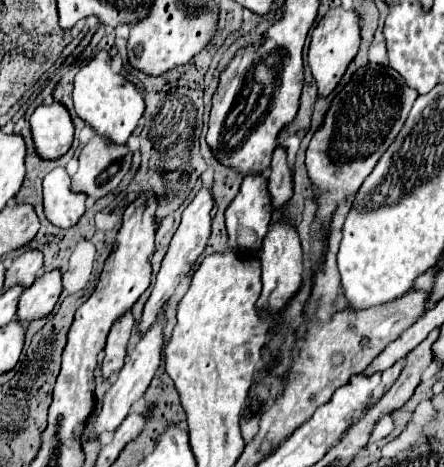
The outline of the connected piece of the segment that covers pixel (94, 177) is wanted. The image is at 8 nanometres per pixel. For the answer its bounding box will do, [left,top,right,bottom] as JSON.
[71,136,131,200]

